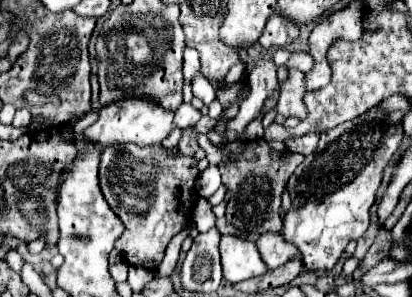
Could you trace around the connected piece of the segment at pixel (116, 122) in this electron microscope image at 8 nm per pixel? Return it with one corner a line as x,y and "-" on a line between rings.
118,99
118,103
110,103
100,109
98,121
84,131
84,137
104,145
118,143
136,143
136,145
154,145
162,143
170,131
174,129
174,111
166,111
166,107
158,107
152,99

